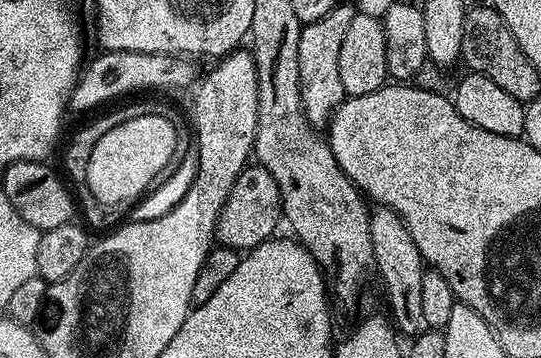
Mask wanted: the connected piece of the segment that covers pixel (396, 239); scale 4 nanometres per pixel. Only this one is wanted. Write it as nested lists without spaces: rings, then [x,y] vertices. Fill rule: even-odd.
[[[377,206],[370,213],[369,234],[373,245],[372,265],[377,265],[377,270],[381,273],[381,282],[389,293],[389,306],[393,309],[392,325],[404,337],[406,334],[406,339],[412,340],[423,330],[421,285],[427,272],[427,263],[422,258],[415,240],[411,240],[411,232],[407,232],[405,221],[387,206]]]

